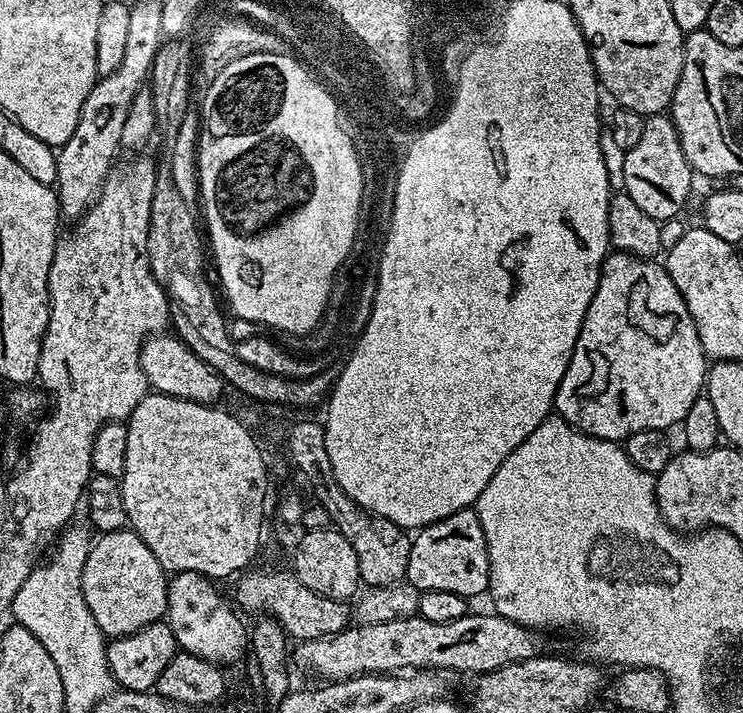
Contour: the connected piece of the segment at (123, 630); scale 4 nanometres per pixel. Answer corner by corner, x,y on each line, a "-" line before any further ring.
131,530
103,533
93,543
86,566
82,566
82,594
86,598
86,606
90,606
94,622
98,622
108,638
134,634
146,626
163,621
168,610
169,583
169,577
158,558
150,554
150,546
146,546
146,542
142,542
142,538
138,538
138,534

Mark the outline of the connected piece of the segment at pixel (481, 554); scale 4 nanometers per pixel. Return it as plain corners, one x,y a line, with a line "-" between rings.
463,508
450,514
450,518
419,529
411,543
406,579
421,592
447,590
465,598
487,593
490,558
486,534
482,534
482,522
478,522
478,514
472,508

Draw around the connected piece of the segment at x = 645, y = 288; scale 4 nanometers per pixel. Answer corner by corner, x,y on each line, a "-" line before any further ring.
613,251
606,259
600,271
598,290
594,290
594,298
590,302
590,310
586,310
586,318
582,322
582,330
578,334
578,342
574,346
574,354
570,358
570,366
566,366
566,374
562,374
562,382
556,391
554,412
559,419
572,425
577,432
584,432
587,436
623,442
630,434
638,434
638,430
669,430
683,425
690,406
702,395
706,388
710,361
704,355
702,342
698,338
698,330
694,326
694,318
690,318
690,310
686,310
686,302
674,286
667,267
655,259
644,259
629,252

